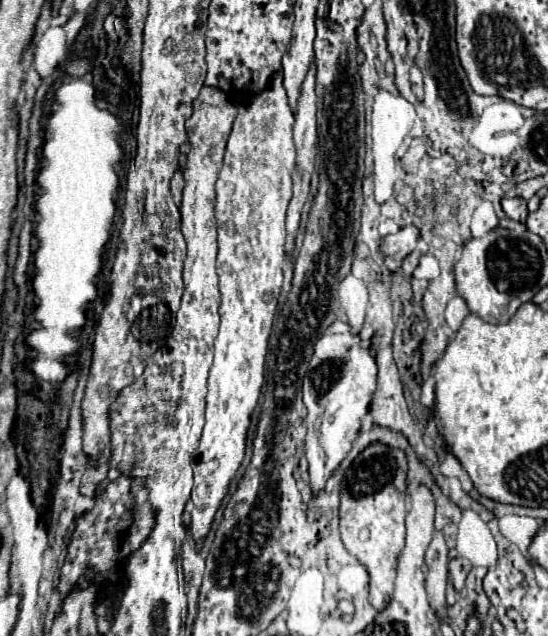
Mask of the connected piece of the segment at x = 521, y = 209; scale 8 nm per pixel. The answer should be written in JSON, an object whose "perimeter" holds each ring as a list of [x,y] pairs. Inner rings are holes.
{"perimeter":[[[521,197],[503,199],[501,205],[503,205],[503,211],[505,211],[511,219],[521,221],[521,223],[525,221],[525,217],[527,217],[527,201],[525,201],[525,199],[521,199]]]}

